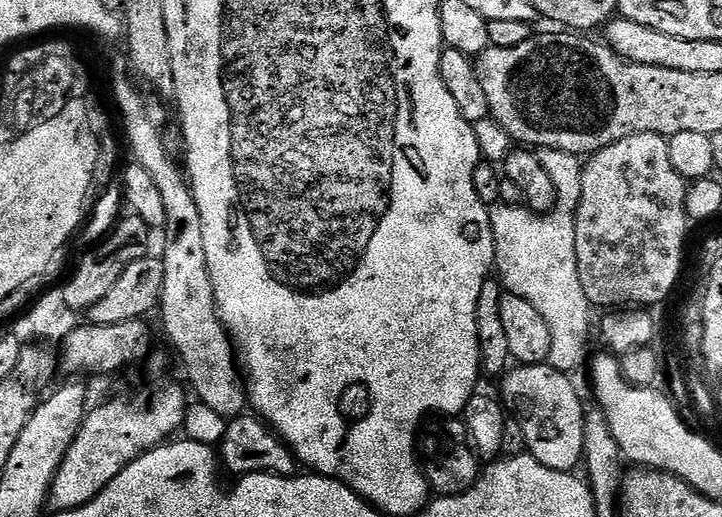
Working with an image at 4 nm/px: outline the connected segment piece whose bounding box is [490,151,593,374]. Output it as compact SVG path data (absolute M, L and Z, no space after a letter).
M549 151L540 156L540 165L546 174L550 174L556 187L556 207L543 214L533 212L527 206L504 208L504 216L492 215L490 226L496 251L494 272L505 293L526 298L526 302L538 310L548 331L548 367L572 374L575 368L583 364L585 367L589 355L588 319L593 312L586 290L582 290L582 282L578 282L578 258L574 246L576 207L582 198L584 166L581 157L569 152Z

